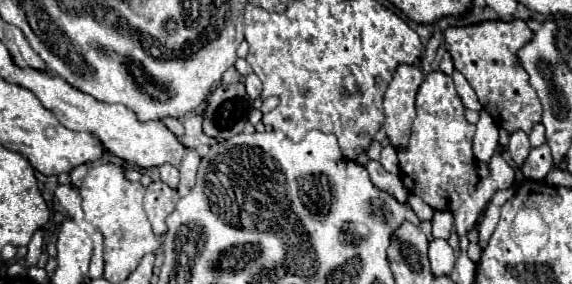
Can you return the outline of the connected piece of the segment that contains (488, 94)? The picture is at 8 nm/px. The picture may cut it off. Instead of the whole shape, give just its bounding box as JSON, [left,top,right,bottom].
[445,20,541,134]

